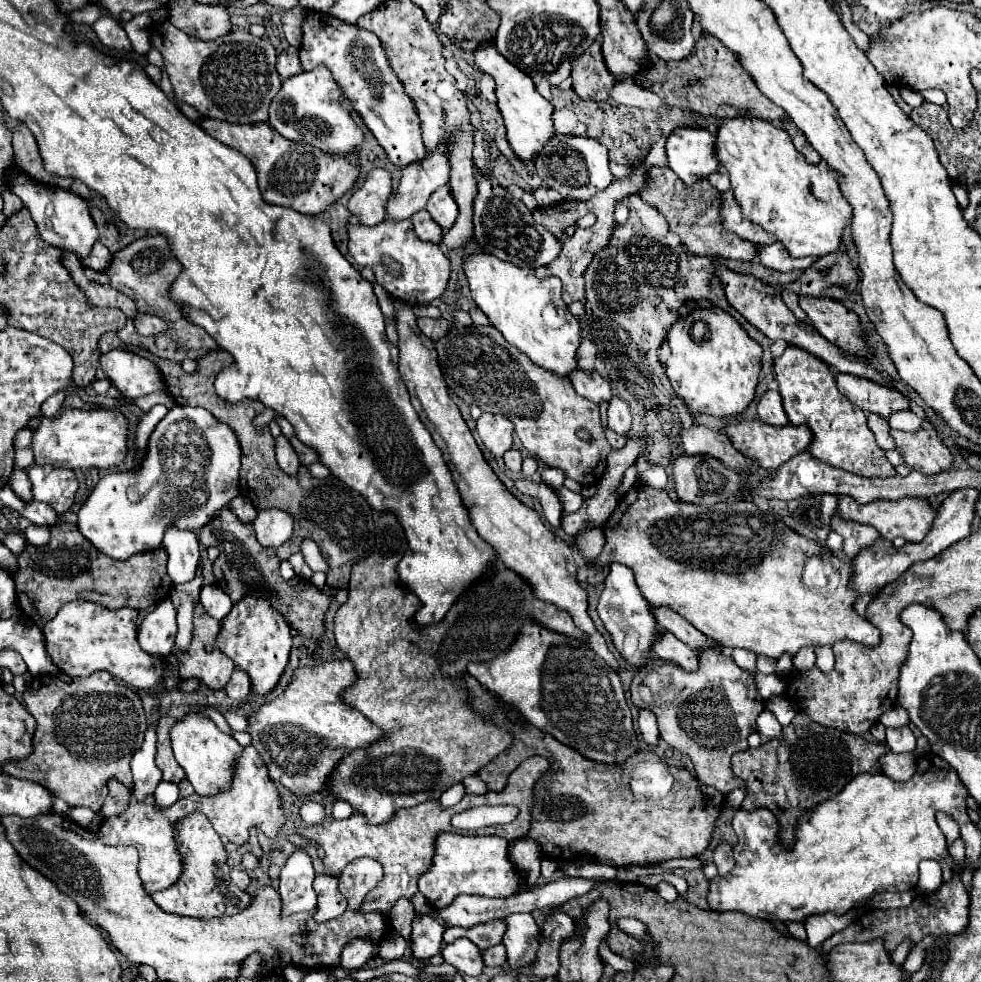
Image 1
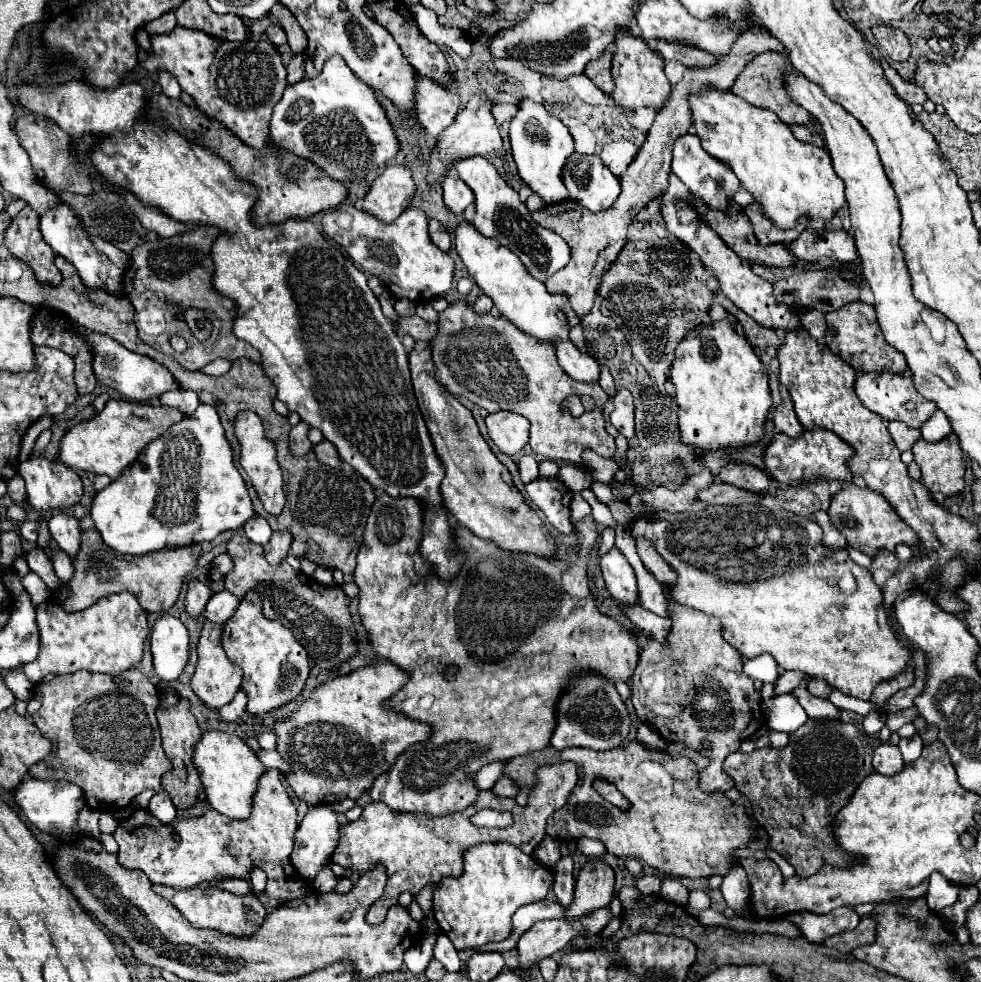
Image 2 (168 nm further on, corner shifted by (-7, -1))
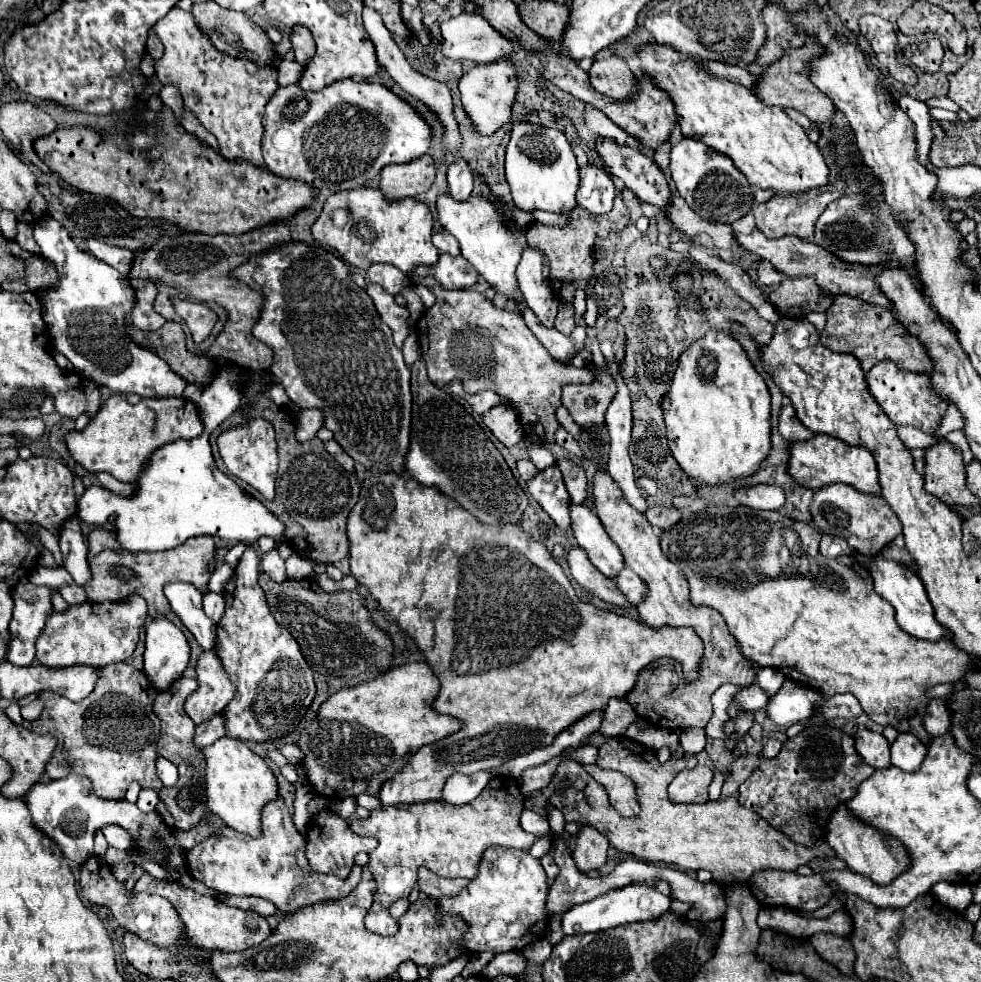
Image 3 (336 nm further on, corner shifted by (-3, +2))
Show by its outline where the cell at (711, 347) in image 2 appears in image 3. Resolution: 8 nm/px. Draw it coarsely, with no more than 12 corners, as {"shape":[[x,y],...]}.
{"shape":[[708,331],[666,393],[668,447],[696,481],[750,475],[770,393],[742,345]]}

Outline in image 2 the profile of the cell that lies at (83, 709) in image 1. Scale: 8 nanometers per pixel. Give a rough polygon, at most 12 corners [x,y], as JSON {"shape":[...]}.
{"shape":[[80,670],[36,684],[32,722],[96,812],[160,792],[160,692]]}

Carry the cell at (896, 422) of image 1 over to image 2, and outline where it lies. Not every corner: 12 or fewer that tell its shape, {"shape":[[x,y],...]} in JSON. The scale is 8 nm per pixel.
{"shape":[[936,412],[920,432],[926,442],[952,434],[946,414]]}

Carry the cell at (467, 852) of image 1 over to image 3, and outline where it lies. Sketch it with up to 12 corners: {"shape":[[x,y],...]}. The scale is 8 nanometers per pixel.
{"shape":[[488,847],[436,919],[462,917],[468,951],[546,937],[548,877],[520,849]]}

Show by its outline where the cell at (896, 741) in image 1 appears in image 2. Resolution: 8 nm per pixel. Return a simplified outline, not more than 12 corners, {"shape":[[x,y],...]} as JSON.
{"shape":[[918,734],[902,738],[900,748],[904,762],[920,758],[924,742]]}

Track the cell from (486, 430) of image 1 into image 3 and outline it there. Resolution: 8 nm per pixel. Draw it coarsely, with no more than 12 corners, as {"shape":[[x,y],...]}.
{"shape":[[512,407],[486,411],[486,427],[502,445],[514,447],[524,439]]}

